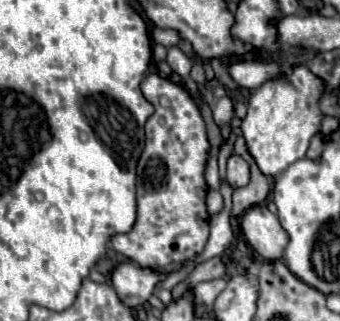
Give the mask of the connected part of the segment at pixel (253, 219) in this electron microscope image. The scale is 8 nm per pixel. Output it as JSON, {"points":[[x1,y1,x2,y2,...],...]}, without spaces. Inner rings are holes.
{"points":[[257,205,245,211,241,217,241,231,245,241,261,257,279,259,283,255,287,235,279,225,279,219,265,205]]}

